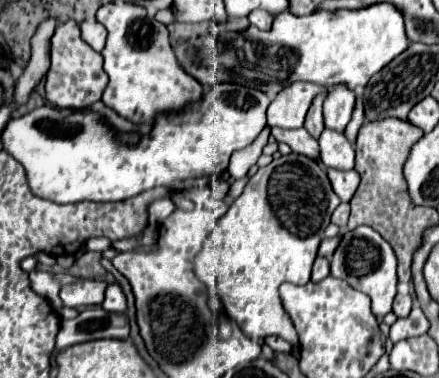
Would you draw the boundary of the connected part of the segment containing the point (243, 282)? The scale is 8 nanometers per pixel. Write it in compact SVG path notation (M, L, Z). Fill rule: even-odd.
M288 154L272 160L268 166L258 168L258 172L248 180L244 192L232 202L228 212L216 222L216 228L204 242L204 248L194 258L194 270L200 280L204 280L208 290L208 306L213 313L225 314L234 320L240 330L252 340L264 340L266 336L280 336L292 346L298 344L296 330L290 316L282 308L278 298L278 286L282 282L306 284L310 280L310 270L324 236L324 228L330 224L330 216L340 204L338 196L332 192L326 168L300 154ZM268 190L274 190L274 210L268 200Z

